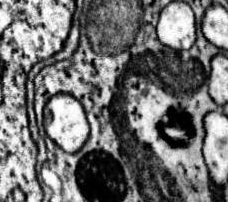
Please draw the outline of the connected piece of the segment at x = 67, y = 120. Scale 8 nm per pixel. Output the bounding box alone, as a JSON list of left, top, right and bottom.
[45,94,89,152]

